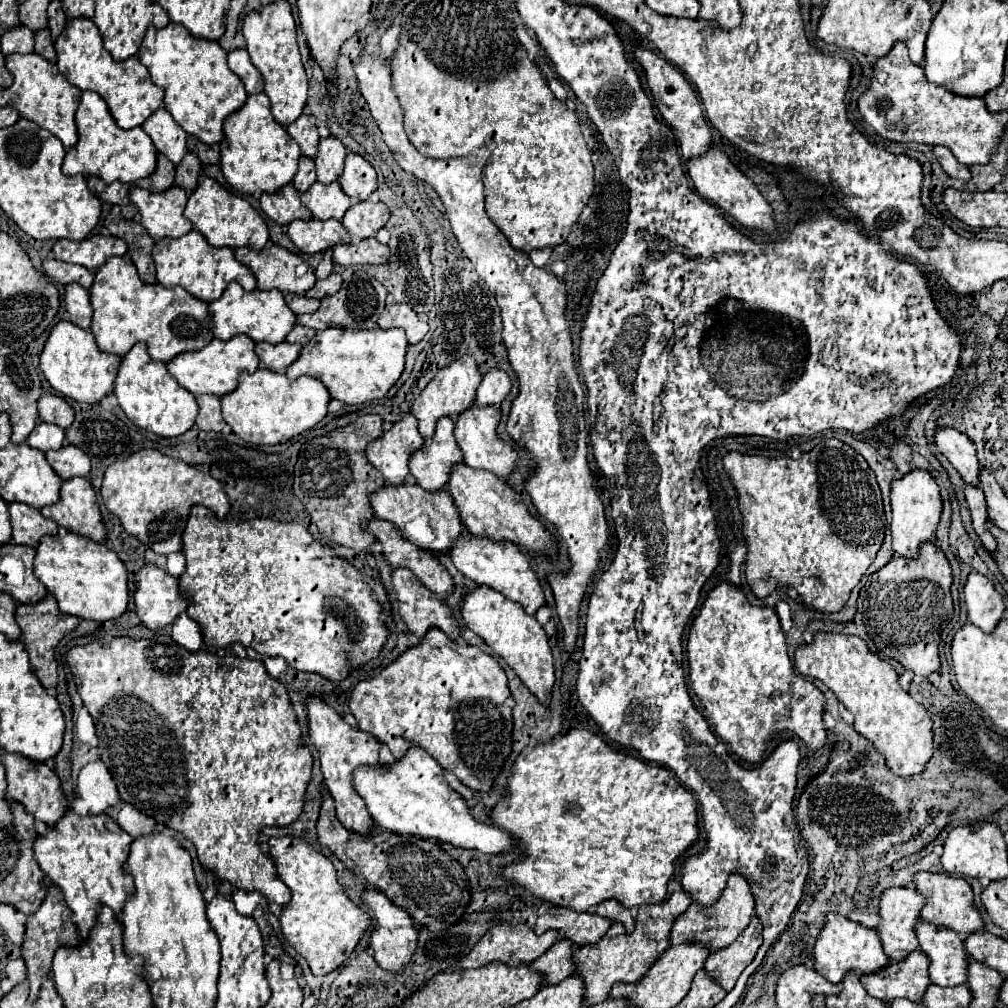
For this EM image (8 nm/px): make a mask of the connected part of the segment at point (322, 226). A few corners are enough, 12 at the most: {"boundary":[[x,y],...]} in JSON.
{"boundary":[[336,219],[292,221],[288,235],[302,253],[350,243]]}

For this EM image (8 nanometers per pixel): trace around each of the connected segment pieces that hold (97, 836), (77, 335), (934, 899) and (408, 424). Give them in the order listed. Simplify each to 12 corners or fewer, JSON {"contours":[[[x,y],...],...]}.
{"contours":[[[68,811],[36,861],[82,939],[104,905],[122,913],[132,837]],[[72,321],[52,329],[40,369],[88,405],[114,391],[120,357]],[[916,873],[922,919],[956,933],[982,931],[962,877]],[[414,415],[366,447],[386,485],[402,485],[424,439]]]}

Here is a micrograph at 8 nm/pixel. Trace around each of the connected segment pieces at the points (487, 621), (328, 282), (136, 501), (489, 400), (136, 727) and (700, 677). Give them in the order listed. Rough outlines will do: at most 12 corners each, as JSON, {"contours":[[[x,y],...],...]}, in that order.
{"contours":[[[476,587],[462,617],[544,707],[554,657],[518,603]],[[332,273],[318,281],[306,297],[324,299],[340,289],[342,277]],[[156,449],[112,463],[102,499],[158,555],[190,507],[230,513],[214,477]],[[492,369],[476,391],[476,403],[500,407],[512,389],[510,377]],[[70,649],[120,799],[280,907],[314,759],[264,663]],[[708,593],[690,689],[760,763],[774,737],[826,745],[826,697],[794,673],[772,607]]]}

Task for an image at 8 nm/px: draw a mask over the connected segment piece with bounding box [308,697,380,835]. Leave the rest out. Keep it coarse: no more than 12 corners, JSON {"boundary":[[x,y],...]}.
{"boundary":[[318,697],[308,699],[310,739],[324,785],[348,831],[374,819],[354,791],[354,769],[380,767],[380,745]]}

